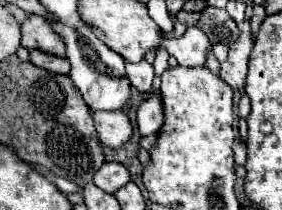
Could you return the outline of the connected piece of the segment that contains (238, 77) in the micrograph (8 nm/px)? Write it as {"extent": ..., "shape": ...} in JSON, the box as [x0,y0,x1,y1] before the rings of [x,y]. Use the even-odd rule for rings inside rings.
{"extent":[219,45,253,93],"shape":[[[231,45],[229,47],[229,57],[221,63],[219,77],[233,91],[239,91],[239,93],[245,91],[245,77],[247,77],[251,51],[253,51],[253,45]]]}

